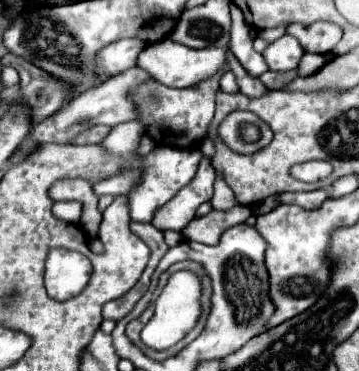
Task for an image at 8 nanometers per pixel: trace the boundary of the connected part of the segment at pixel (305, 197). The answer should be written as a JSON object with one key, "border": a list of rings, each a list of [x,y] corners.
{"border":[[[313,190],[313,192],[287,192],[281,194],[281,202],[283,204],[299,204],[303,208],[319,208],[323,204],[323,200],[327,198],[325,190]]]}

